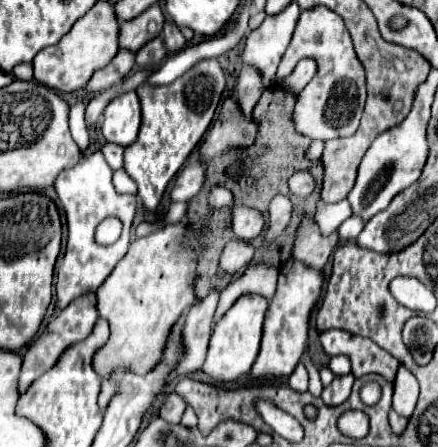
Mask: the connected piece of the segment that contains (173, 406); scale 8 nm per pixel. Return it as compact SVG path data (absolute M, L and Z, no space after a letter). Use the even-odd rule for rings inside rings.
M172 392L172 394L168 394L168 398L166 398L166 402L162 404L162 408L160 408L158 414L160 414L160 418L166 420L168 424L178 424L180 418L182 418L184 408L186 408L186 404L180 400L180 396L174 396L174 392Z

